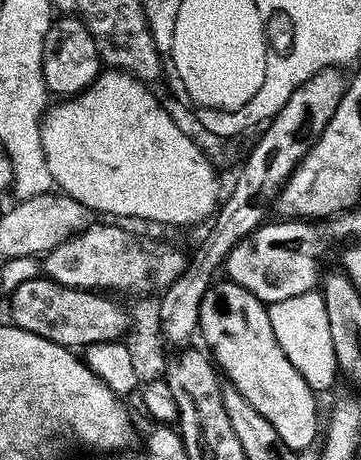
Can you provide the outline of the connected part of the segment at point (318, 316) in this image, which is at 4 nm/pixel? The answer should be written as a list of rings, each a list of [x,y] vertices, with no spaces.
[[[306,292],[303,295],[297,295],[296,297],[288,297],[288,301],[280,301],[279,303],[269,304],[268,310],[270,312],[270,320],[272,321],[272,333],[276,333],[276,341],[280,341],[280,349],[284,349],[284,353],[288,357],[288,361],[292,361],[294,368],[300,373],[300,377],[304,377],[306,384],[313,389],[315,393],[322,393],[326,391],[334,383],[334,375],[336,379],[336,372],[338,371],[338,362],[334,356],[334,346],[332,345],[332,333],[328,333],[328,313],[324,309],[324,301],[321,294],[317,292]]]

